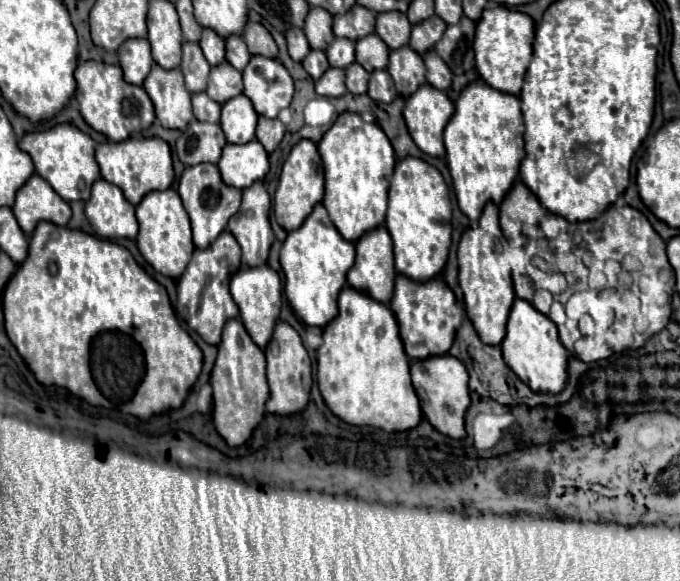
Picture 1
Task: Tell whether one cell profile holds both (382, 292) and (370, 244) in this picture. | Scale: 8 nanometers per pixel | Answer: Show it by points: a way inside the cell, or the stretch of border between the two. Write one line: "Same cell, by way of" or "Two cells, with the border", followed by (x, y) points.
Same cell, by way of (367, 276), (369, 266)

